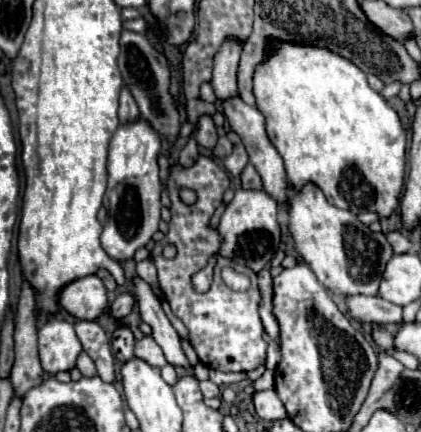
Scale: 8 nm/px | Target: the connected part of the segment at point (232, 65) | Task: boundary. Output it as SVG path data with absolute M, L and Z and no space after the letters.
M225 38L219 52L213 58L213 80L211 86L219 100L237 96L237 66L241 56L241 40L239 38Z

